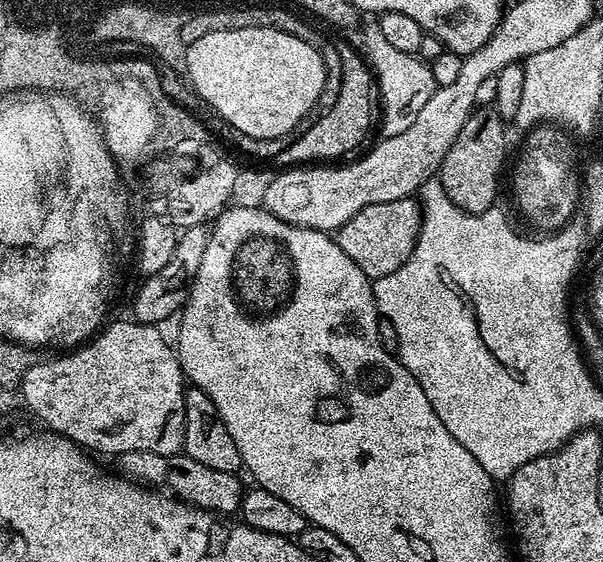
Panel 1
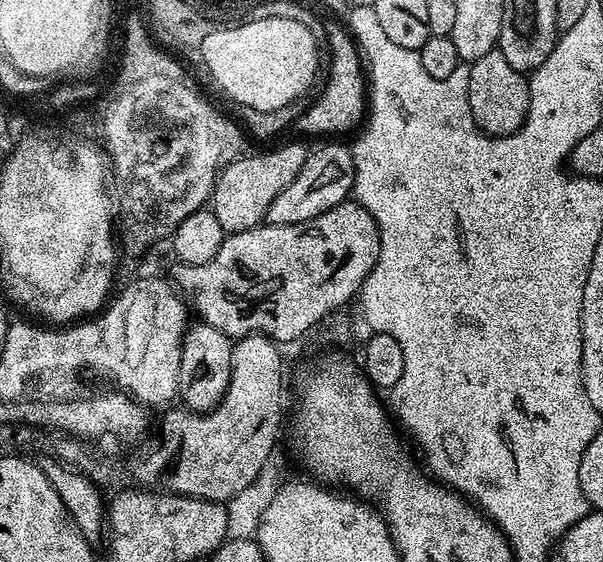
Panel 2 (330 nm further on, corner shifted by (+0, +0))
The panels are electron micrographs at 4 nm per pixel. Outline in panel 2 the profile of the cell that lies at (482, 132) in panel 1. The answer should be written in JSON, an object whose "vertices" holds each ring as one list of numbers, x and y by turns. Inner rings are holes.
{"vertices":[[499,47,492,48,490,54,482,54,482,58,471,61,468,101,472,121,481,132,493,138,510,136,519,132,524,121,528,119,528,107,532,101,529,77,514,70,514,66,506,62,506,54,502,54]]}

